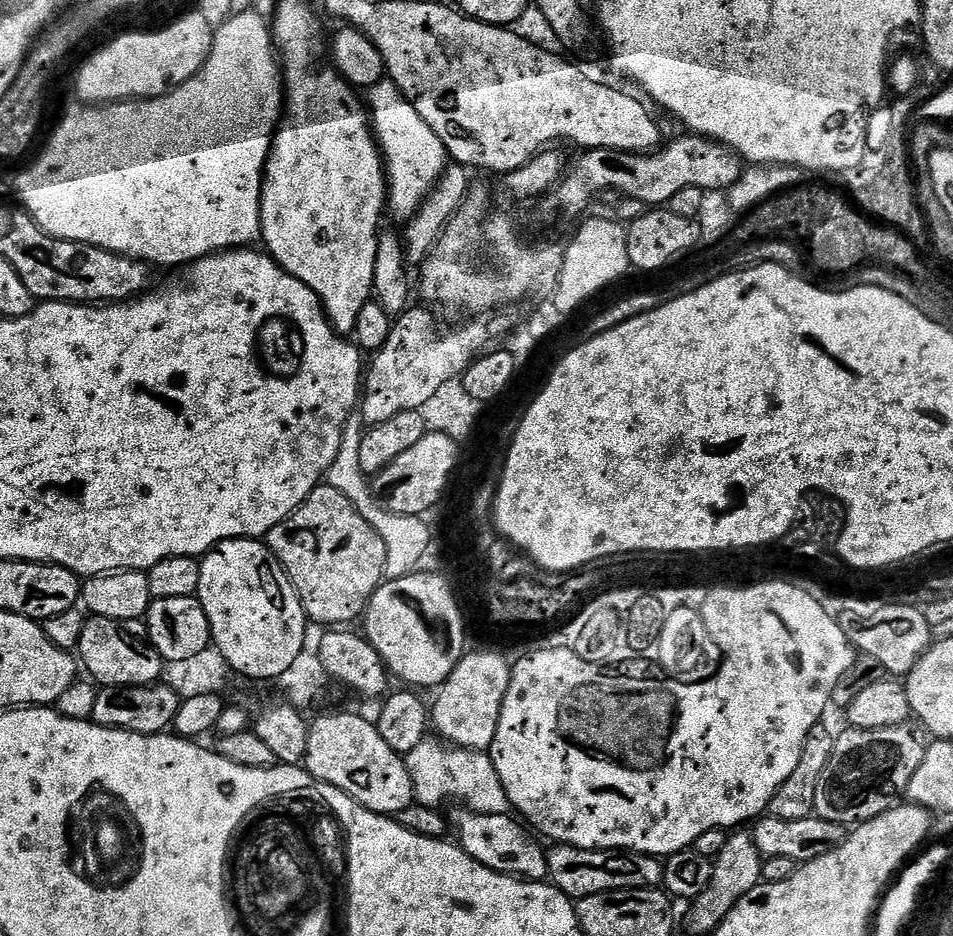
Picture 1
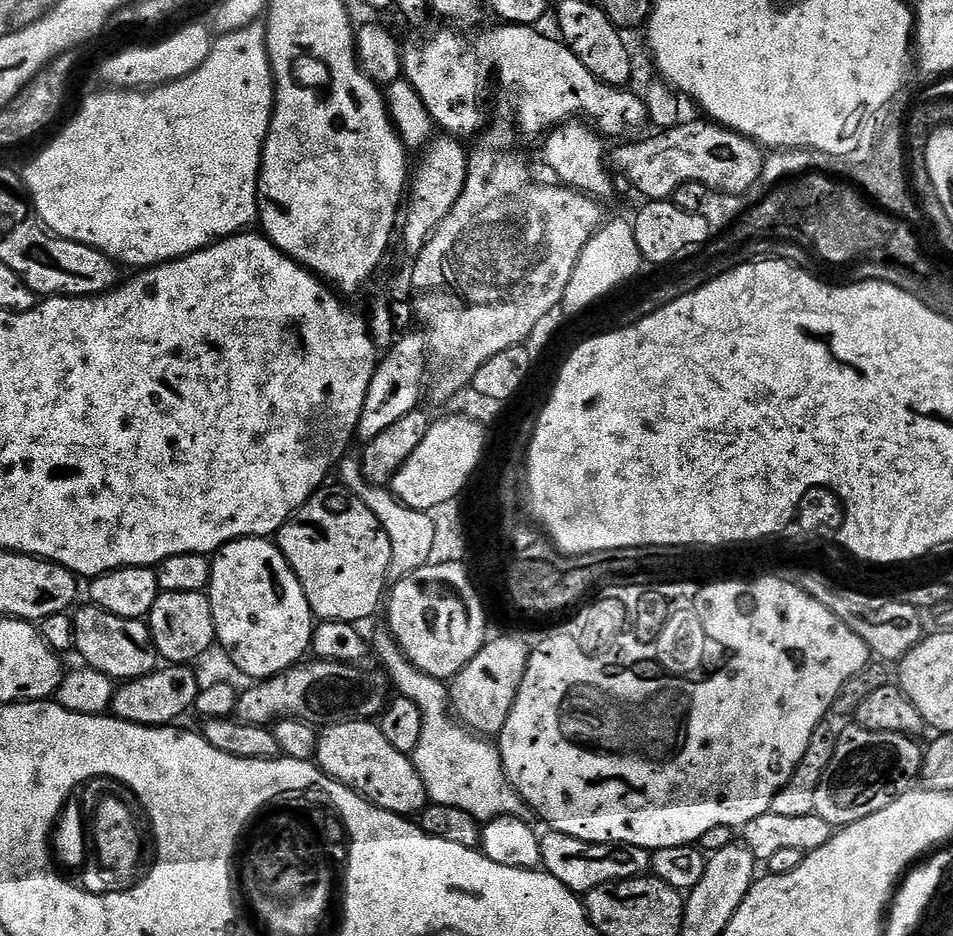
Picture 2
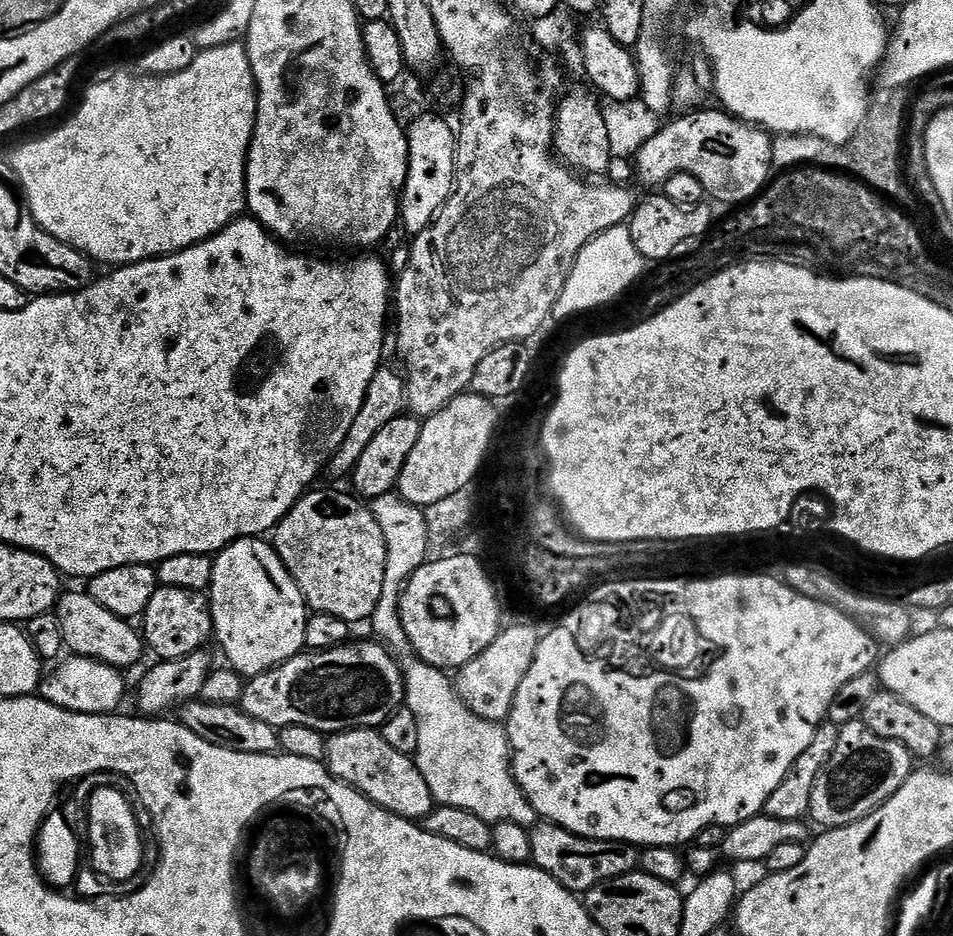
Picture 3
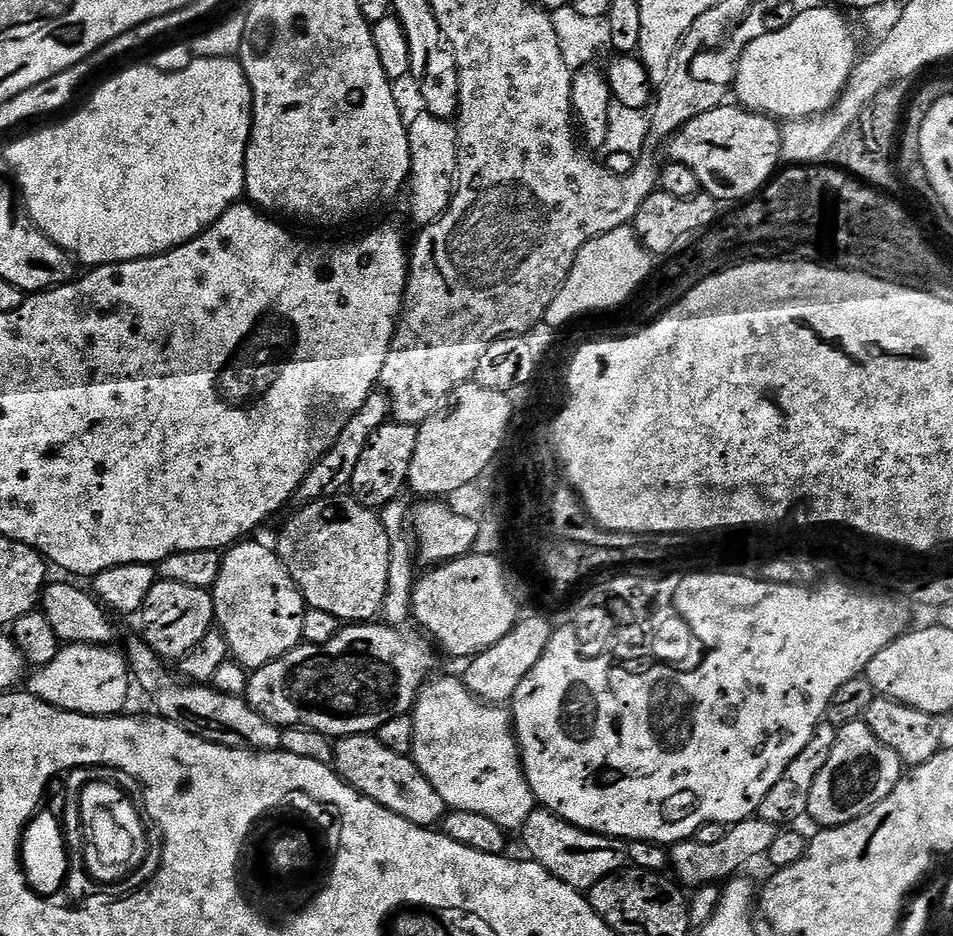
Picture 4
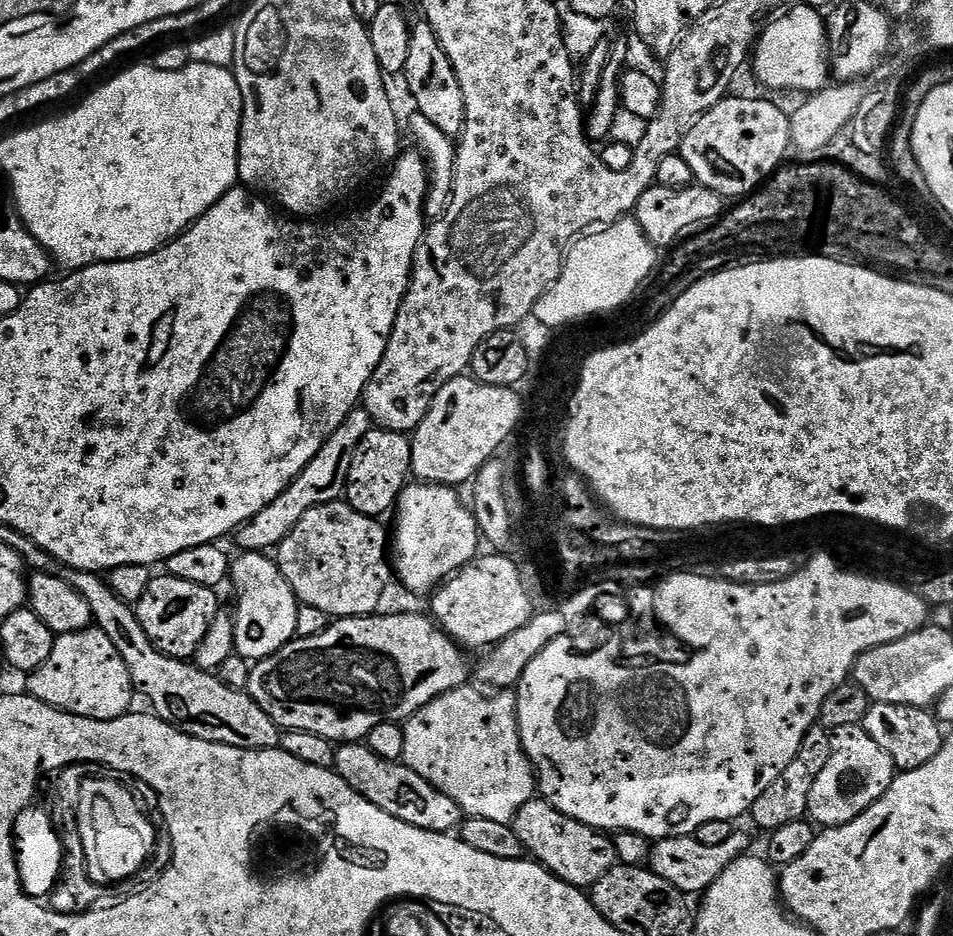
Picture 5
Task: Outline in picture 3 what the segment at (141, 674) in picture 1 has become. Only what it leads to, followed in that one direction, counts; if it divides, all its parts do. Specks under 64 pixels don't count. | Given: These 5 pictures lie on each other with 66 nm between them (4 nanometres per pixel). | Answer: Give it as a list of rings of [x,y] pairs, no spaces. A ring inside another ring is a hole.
[[[65,591],[57,600],[54,615],[58,626],[62,626],[64,647],[71,655],[85,656],[112,668],[129,670],[146,653],[146,641],[139,631],[131,628],[132,624],[127,619],[118,617],[100,606],[87,591]]]

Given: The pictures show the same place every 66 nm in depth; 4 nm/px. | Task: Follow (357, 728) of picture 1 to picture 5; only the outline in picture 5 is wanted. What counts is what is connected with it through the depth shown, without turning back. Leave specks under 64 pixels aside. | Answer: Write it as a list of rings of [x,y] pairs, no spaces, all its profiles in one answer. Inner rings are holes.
[[[341,743],[336,750],[334,770],[354,791],[362,794],[362,798],[374,802],[378,810],[386,810],[386,814],[410,826],[427,832],[452,834],[462,823],[462,813],[454,798],[439,792],[433,784],[426,782],[426,778],[414,774],[414,770],[407,768],[403,762],[380,758],[368,748],[367,743]]]

